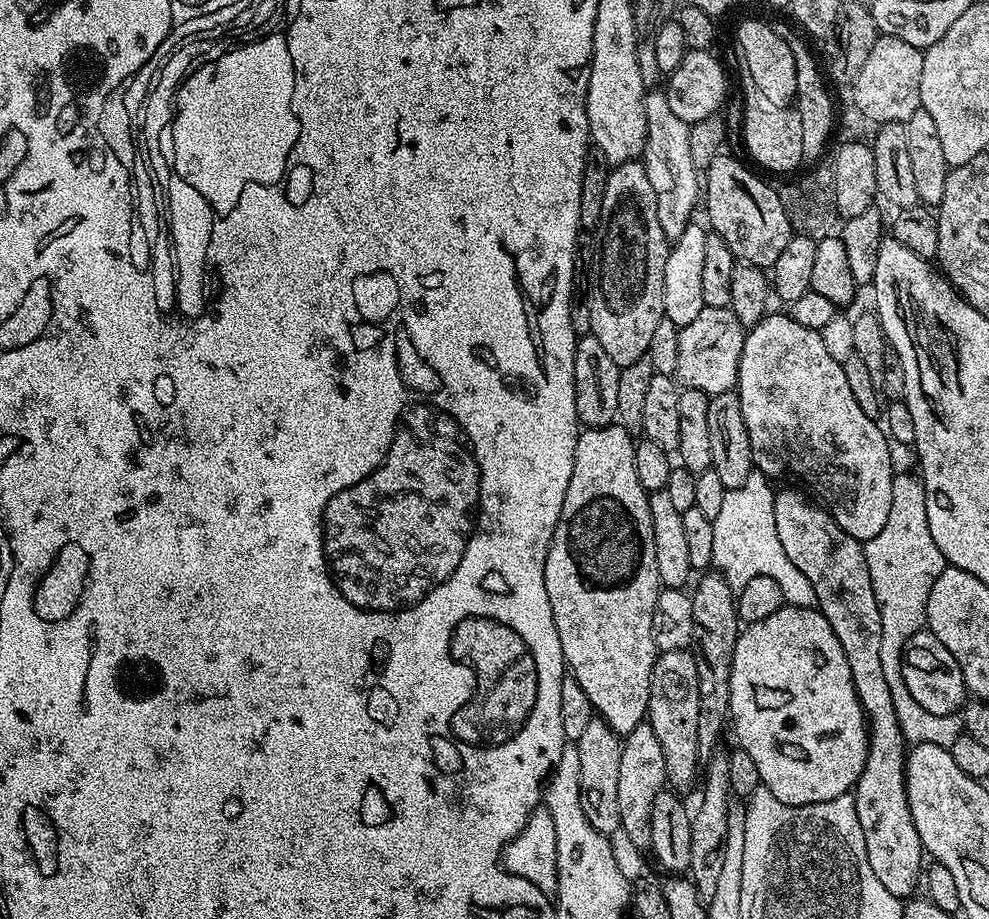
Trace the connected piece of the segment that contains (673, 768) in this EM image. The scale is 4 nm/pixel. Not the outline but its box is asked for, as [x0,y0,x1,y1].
[646,650,702,794]

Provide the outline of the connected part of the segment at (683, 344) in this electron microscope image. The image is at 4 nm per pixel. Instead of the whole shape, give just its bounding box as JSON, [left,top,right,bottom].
[675,307,745,398]

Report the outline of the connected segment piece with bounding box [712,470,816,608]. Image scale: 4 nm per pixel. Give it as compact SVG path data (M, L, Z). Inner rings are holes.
M753 470L741 487L729 488L721 505L718 517L712 520L714 526L712 568L726 578L733 590L742 589L752 578L767 577L778 582L785 604L816 607L814 586L810 586L806 574L786 558L786 552L778 539L774 521L774 488L761 472Z

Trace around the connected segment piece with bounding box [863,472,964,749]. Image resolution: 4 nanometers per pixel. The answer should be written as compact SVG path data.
M898 472L893 475L890 486L890 515L886 518L886 526L874 534L874 538L863 541L866 554L866 566L870 566L870 582L874 586L874 598L878 598L878 614L882 614L882 647L879 655L882 671L886 673L886 683L890 686L890 694L894 698L894 714L898 714L898 726L902 726L902 734L909 745L933 744L951 749L953 742L964 732L964 722L959 715L939 716L930 714L930 710L922 710L918 702L914 702L910 690L906 690L906 682L902 678L902 662L906 642L925 627L926 604L930 588L937 581L946 567L942 550L934 542L930 534L930 522L926 522L926 490L923 479L912 472Z

